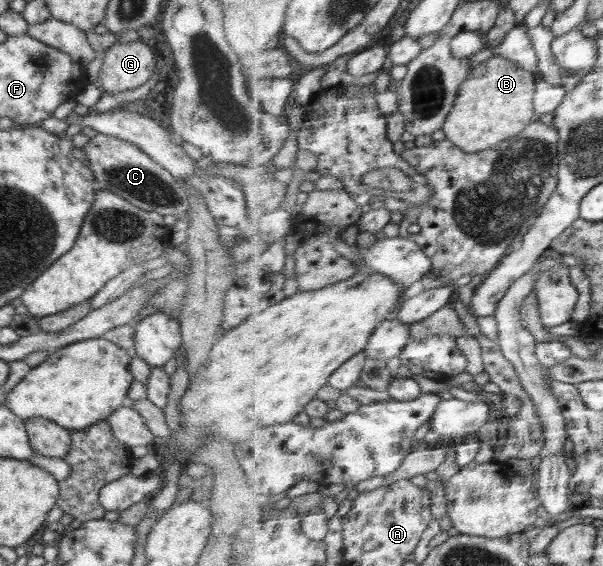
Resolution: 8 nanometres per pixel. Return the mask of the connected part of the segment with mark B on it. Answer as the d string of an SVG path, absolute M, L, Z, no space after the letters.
M502 55L480 63L463 84L455 108L444 125L447 138L466 152L477 153L526 131L535 120L537 78L536 74Z

